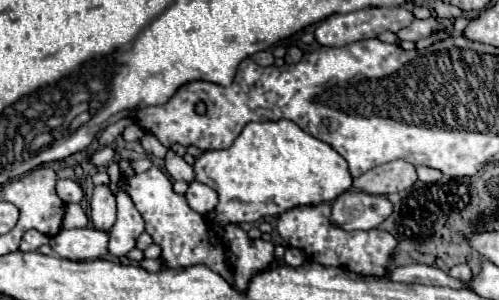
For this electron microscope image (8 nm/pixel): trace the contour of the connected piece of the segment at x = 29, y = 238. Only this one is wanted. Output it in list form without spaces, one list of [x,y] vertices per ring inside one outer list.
[[[31,229],[31,231],[27,231],[23,235],[19,249],[21,251],[39,251],[39,247],[45,245],[45,243],[49,243],[49,237],[43,235],[43,233],[39,233],[39,231],[35,231],[35,229]]]

